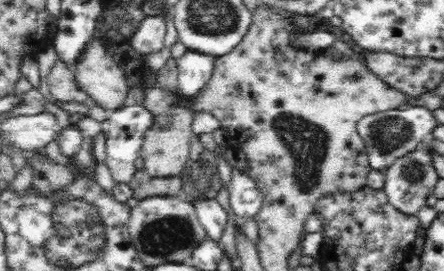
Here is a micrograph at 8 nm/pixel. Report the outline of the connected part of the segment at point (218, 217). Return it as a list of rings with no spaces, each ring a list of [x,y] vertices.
[[[196,197],[192,199],[192,204],[209,239],[219,241],[229,221],[229,213],[215,198]]]

